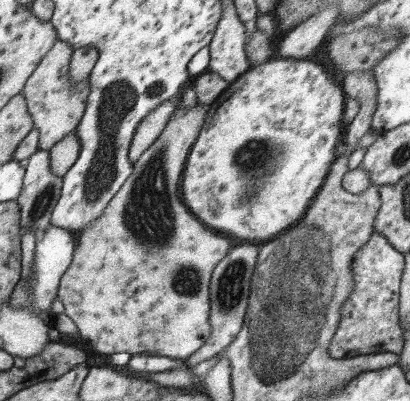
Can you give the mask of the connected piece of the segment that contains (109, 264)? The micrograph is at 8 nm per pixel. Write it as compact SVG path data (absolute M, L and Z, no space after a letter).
M181 103L175 108L173 116L167 122L165 130L157 137L157 140L149 146L133 163L132 173L123 183L121 189L115 194L114 198L108 203L106 210L100 218L97 218L84 232L77 237L76 250L71 266L63 274L58 288L59 300L63 303L66 315L73 320L81 338L85 338L89 344L93 345L93 350L99 354L117 354L117 352L127 352L127 354L157 354L169 357L173 360L185 361L192 354L195 354L205 341L211 336L211 324L209 314L211 314L209 282L213 274L215 264L219 264L231 250L229 238L223 238L215 234L213 230L205 228L195 214L184 204L181 192L181 182L183 170L185 170L186 160L191 150L191 146L196 141L200 130L205 124L207 112L210 105L198 104L193 108L185 109Z

